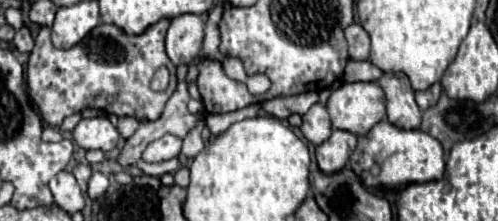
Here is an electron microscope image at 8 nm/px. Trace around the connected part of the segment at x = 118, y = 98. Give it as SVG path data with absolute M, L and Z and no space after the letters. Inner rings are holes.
M162 19L150 29L146 29L142 35L128 37L116 25L100 23L86 35L82 43L74 45L68 51L56 49L50 41L50 29L42 27L36 37L36 45L30 53L26 69L28 93L32 101L38 105L42 119L48 125L58 127L64 117L78 113L86 107L104 109L114 115L136 115L138 121L158 119L170 93L176 89L178 83L176 65L168 59L164 51L164 37L168 25L170 21ZM162 65L170 71L170 85L164 93L156 93L148 87L148 81L154 75L154 71Z

